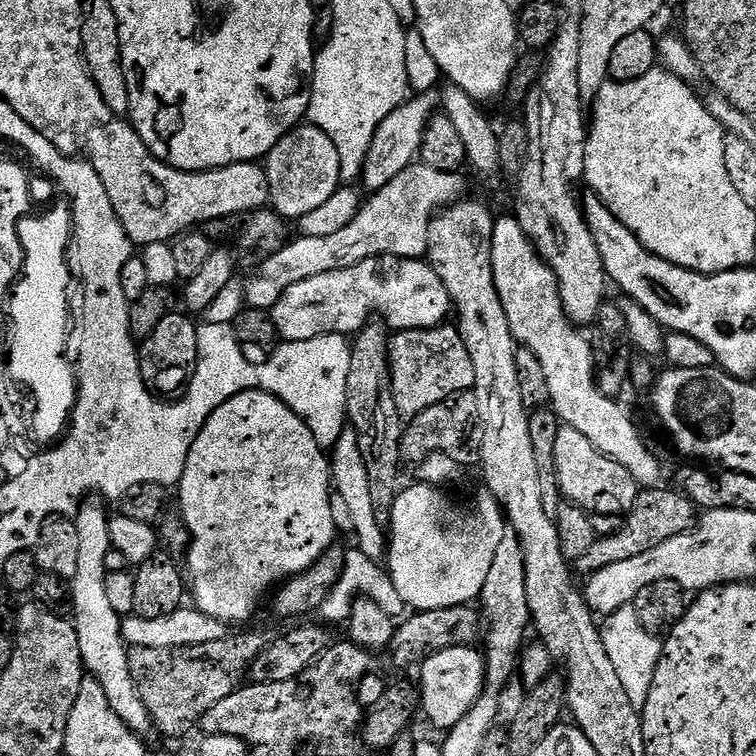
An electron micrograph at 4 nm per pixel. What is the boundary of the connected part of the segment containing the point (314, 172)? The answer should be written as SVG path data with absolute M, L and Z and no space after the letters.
M307 122L287 132L278 146L268 152L266 171L271 207L288 222L300 220L302 214L310 214L310 210L323 206L330 199L330 194L342 187L338 149L321 128Z

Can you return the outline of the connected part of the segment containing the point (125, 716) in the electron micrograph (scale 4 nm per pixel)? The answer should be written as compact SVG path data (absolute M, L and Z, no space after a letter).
M81 503L75 513L76 521L76 549L78 550L78 566L74 570L70 581L71 615L74 617L78 646L82 650L82 662L87 675L97 680L110 700L110 706L130 730L141 734L153 731L152 715L146 710L140 695L136 693L136 683L128 669L128 649L124 636L120 632L122 618L110 607L106 598L105 557L112 549L110 542L110 512L103 508L105 505Z

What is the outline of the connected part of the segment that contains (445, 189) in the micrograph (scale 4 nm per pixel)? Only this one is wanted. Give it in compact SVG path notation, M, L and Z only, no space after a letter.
M413 162L406 170L402 170L402 174L398 174L398 178L394 178L394 182L386 182L386 186L371 193L366 202L361 203L360 213L342 230L329 234L326 238L306 238L297 235L284 243L276 252L265 255L260 260L262 261L260 269L252 277L247 277L244 289L247 307L270 310L278 302L278 298L282 298L282 294L286 294L286 290L290 290L290 286L295 286L297 282L306 282L306 278L314 278L314 274L326 274L330 270L354 266L367 256L423 257L428 251L430 222L436 213L456 203L465 195L462 177L463 175L454 172L434 170L423 162Z

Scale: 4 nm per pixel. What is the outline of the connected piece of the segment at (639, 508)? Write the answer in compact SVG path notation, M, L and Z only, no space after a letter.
M657 486L641 491L637 495L636 504L631 512L623 517L624 525L609 536L601 535L594 542L594 546L590 546L586 554L582 554L582 558L578 561L578 568L581 568L584 574L597 572L602 570L602 566L622 562L625 558L638 558L638 554L697 527L698 509L691 498L683 491L671 492L670 489L664 487Z

